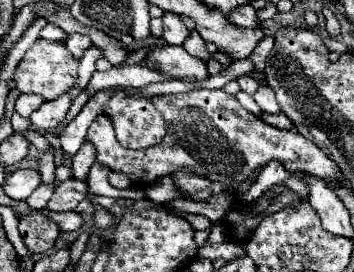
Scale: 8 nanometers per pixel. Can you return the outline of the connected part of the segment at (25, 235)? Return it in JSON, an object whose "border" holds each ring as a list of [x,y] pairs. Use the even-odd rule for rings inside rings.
{"border":[[[32,213],[22,217],[18,223],[18,231],[32,255],[46,253],[60,235],[60,227],[44,213]]]}

